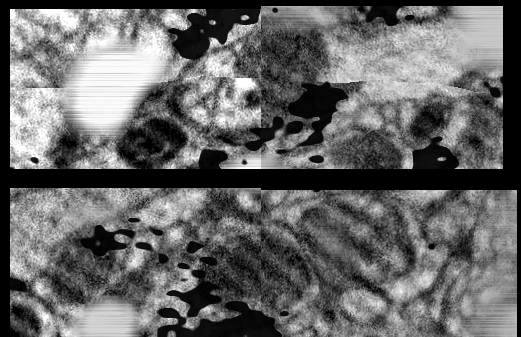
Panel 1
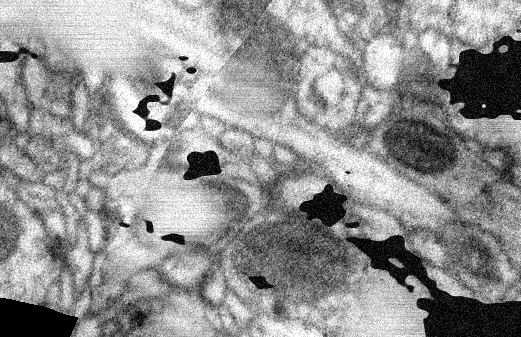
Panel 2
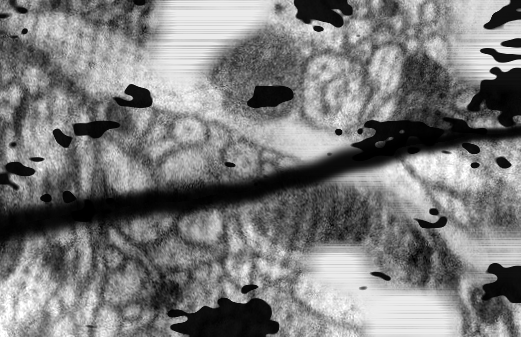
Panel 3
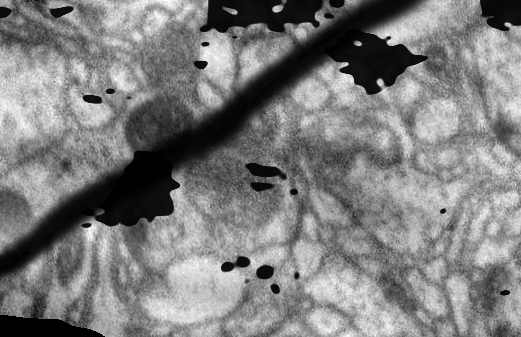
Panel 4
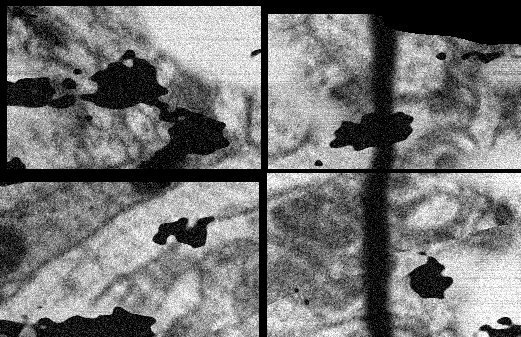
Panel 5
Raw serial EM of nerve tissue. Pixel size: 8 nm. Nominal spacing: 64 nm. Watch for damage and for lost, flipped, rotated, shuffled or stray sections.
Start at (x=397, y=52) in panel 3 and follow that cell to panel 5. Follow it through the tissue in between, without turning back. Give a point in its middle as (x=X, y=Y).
(x=229, y=110)

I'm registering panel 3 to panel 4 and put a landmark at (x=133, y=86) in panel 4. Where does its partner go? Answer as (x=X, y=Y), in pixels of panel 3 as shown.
(x=456, y=104)

